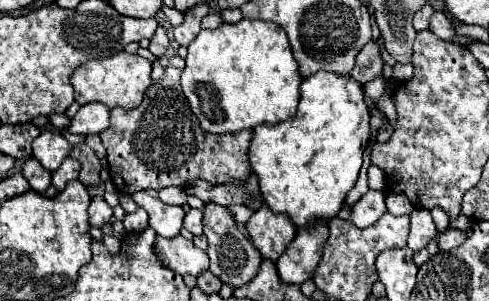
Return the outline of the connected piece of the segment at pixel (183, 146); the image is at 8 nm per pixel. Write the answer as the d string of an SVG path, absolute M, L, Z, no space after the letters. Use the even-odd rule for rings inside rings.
M174 56L166 66L164 78L152 84L144 100L134 110L114 108L110 112L110 128L100 134L102 144L108 152L110 176L122 194L134 194L142 190L160 190L166 186L184 186L190 180L208 180L224 184L230 180L246 180L248 176L248 146L252 130L242 134L206 134L194 118L182 88L180 74L184 60ZM212 166L212 168L210 168Z

